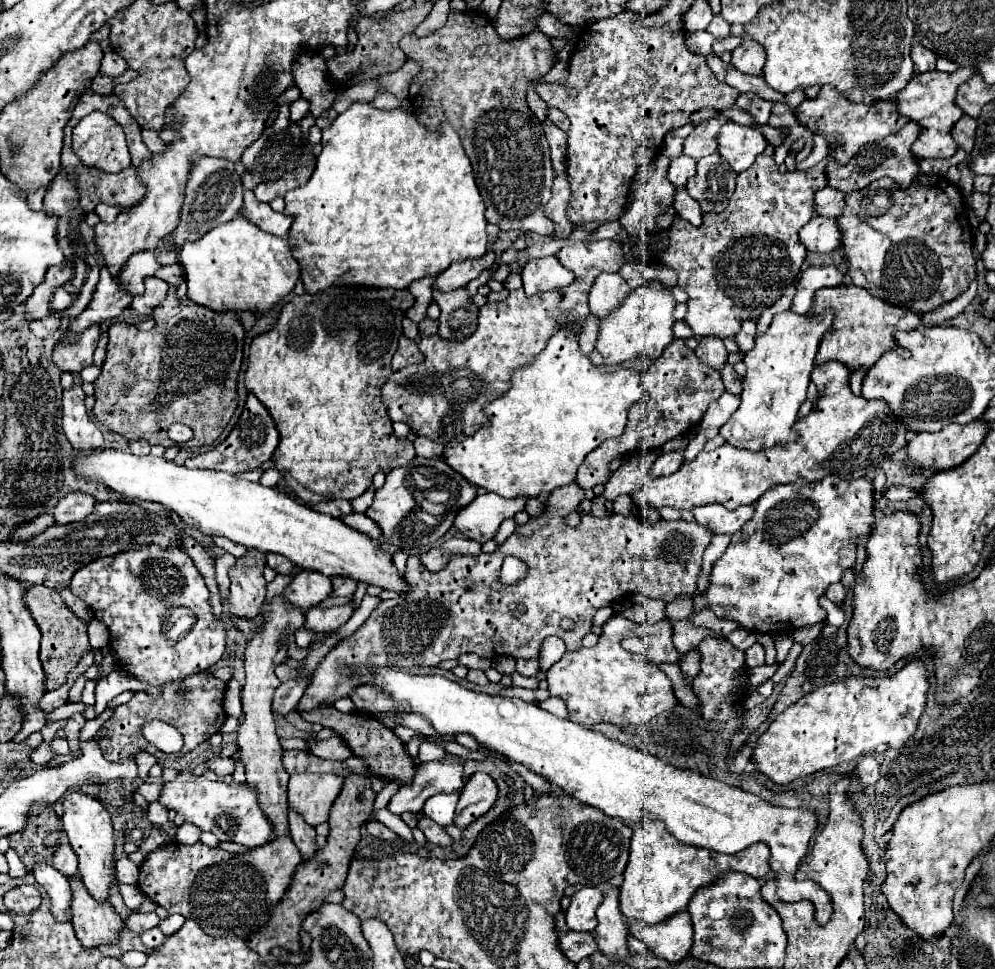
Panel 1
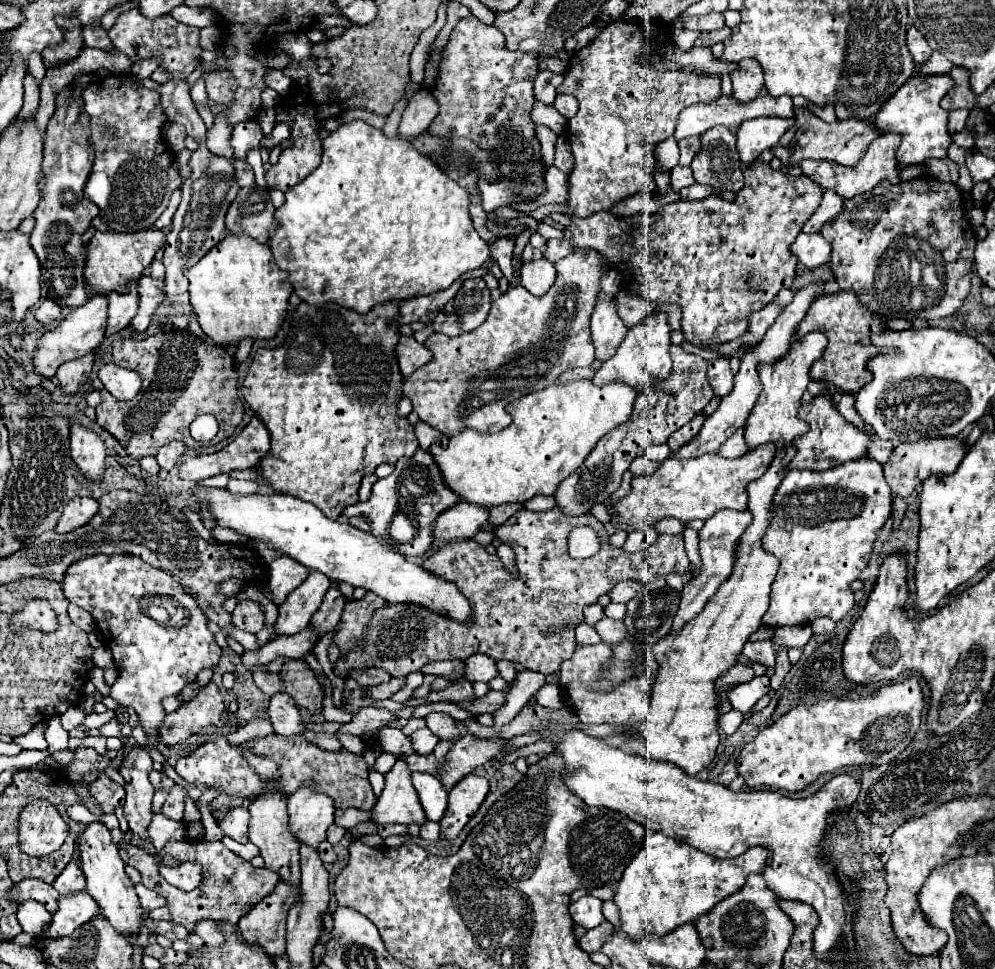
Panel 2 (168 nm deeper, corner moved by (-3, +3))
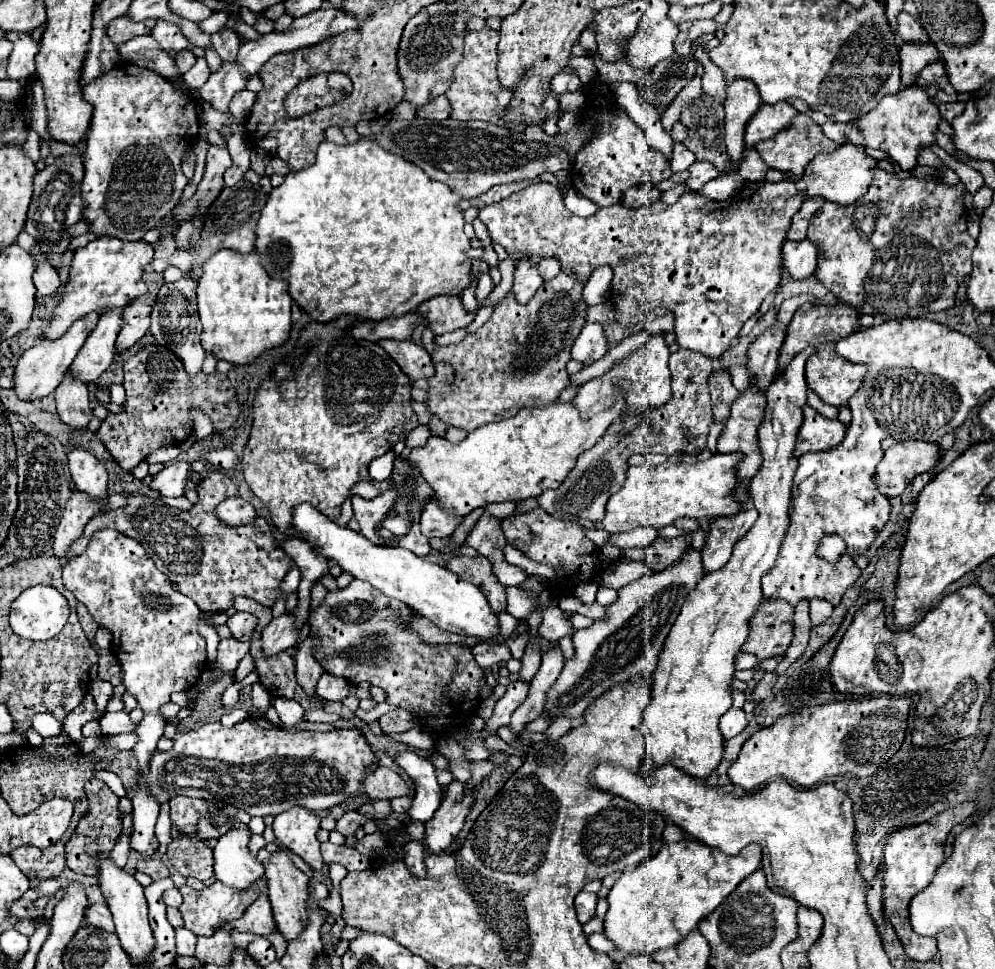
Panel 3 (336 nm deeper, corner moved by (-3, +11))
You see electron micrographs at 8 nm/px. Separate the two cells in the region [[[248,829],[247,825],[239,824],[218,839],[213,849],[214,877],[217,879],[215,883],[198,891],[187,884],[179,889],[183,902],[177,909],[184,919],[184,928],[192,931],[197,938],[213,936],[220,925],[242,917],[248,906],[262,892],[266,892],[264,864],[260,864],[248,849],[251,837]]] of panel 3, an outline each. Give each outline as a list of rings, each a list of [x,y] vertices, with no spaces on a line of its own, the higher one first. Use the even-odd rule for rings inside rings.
[[[239,824],[220,837],[213,849],[215,878],[233,889],[248,890],[265,877],[264,864],[248,849],[251,832]]]
[[[265,877],[259,879],[258,882],[248,890],[233,889],[218,880],[212,885],[206,886],[198,891],[186,884],[179,889],[183,897],[183,902],[177,909],[180,910],[179,912],[184,919],[184,928],[192,931],[194,935],[197,935],[197,938],[208,938],[217,932],[220,925],[242,917],[248,906],[250,906],[262,892],[266,892],[266,888],[267,881]]]

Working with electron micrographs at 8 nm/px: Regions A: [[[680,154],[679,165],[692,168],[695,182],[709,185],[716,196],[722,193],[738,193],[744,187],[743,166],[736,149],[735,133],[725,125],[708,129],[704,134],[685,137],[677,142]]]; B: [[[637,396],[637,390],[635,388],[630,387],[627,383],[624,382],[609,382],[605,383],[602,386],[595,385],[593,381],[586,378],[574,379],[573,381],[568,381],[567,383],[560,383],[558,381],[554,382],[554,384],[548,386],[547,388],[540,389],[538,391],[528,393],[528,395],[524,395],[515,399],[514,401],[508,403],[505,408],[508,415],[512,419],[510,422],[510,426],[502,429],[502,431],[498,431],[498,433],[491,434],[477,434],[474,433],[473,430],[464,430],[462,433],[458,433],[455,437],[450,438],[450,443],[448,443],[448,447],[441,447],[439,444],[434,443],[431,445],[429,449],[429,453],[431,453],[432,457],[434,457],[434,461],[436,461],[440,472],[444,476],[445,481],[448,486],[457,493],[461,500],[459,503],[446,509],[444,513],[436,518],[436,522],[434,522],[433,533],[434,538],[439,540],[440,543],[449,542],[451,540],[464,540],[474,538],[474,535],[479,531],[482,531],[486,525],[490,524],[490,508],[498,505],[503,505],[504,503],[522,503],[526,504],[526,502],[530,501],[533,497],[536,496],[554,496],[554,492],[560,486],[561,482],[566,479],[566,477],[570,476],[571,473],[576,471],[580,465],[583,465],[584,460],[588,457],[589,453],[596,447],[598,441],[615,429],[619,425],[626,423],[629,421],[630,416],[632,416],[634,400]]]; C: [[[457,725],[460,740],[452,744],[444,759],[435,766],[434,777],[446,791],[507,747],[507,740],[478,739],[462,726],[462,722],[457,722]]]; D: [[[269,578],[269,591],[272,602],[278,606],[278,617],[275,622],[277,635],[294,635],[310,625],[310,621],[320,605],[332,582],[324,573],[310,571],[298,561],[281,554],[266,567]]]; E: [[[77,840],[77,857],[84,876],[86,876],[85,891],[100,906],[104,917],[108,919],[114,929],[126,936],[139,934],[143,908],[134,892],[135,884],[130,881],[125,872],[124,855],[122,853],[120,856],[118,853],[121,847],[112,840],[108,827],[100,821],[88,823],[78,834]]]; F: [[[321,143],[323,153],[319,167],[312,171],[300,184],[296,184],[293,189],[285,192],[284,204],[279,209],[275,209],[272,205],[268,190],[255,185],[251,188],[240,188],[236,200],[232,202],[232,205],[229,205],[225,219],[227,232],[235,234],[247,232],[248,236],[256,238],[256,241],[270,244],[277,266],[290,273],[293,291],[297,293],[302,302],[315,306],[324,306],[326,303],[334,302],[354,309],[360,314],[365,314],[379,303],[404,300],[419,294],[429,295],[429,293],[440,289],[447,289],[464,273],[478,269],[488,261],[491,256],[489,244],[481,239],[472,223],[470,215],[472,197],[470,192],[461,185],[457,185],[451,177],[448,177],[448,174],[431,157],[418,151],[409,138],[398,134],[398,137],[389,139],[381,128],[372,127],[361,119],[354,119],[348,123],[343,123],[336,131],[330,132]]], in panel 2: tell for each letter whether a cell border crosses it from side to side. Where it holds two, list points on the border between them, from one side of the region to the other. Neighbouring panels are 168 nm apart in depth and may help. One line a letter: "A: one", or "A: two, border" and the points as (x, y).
A: two, border (701, 136), (700, 149), (693, 157), (690, 165)
B: two, border (461, 500), (464, 499), (489, 508)
C: one
D: two, border (311, 571), (284, 597), (278, 606)
E: one
F: two, border (276, 209), (274, 216), (279, 225), (269, 237), (269, 242)

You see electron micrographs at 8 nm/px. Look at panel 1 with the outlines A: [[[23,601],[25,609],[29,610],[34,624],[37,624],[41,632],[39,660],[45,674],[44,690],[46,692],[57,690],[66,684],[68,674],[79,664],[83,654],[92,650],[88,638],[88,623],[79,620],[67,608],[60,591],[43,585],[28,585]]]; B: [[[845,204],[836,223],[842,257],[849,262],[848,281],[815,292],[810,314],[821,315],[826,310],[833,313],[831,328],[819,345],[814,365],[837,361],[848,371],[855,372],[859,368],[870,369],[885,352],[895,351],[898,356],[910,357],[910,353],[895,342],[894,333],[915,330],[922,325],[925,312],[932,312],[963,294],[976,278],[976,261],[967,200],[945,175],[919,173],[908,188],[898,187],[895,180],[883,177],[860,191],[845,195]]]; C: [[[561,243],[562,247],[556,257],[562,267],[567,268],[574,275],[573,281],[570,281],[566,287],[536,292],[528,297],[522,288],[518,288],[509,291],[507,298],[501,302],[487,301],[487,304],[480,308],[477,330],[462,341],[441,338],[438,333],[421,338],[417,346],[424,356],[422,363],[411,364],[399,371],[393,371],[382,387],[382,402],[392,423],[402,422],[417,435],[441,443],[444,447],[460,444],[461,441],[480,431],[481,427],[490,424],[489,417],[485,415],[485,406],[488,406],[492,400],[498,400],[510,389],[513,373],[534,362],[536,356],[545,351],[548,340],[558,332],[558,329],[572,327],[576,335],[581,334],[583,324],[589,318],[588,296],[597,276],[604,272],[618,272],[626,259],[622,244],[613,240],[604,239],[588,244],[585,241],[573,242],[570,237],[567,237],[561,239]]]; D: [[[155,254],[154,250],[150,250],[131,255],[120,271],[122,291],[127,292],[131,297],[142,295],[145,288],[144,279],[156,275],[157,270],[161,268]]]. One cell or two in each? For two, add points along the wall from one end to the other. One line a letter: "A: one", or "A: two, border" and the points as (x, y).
A: one
B: two, border (847, 281), (863, 287), (870, 294), (885, 302), (918, 312), (921, 315)
C: one
D: one

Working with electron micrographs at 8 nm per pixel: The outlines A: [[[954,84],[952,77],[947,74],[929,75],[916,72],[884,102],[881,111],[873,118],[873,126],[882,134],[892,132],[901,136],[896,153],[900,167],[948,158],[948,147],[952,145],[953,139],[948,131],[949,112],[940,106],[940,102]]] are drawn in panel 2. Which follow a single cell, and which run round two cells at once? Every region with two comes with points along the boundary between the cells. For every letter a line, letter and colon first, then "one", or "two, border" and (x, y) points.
A: one

